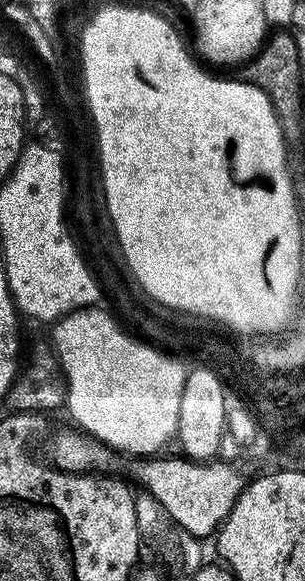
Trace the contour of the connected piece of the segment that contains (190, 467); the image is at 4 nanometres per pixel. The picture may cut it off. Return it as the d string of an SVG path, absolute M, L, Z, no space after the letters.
M135 457L130 460L127 471L130 478L147 486L146 492L155 498L163 508L163 514L168 520L176 523L180 532L194 535L196 539L206 540L206 535L214 536L229 517L233 505L239 499L239 494L247 486L248 476L243 476L243 471L231 461L196 461L186 457L179 459L161 459L162 457Z

